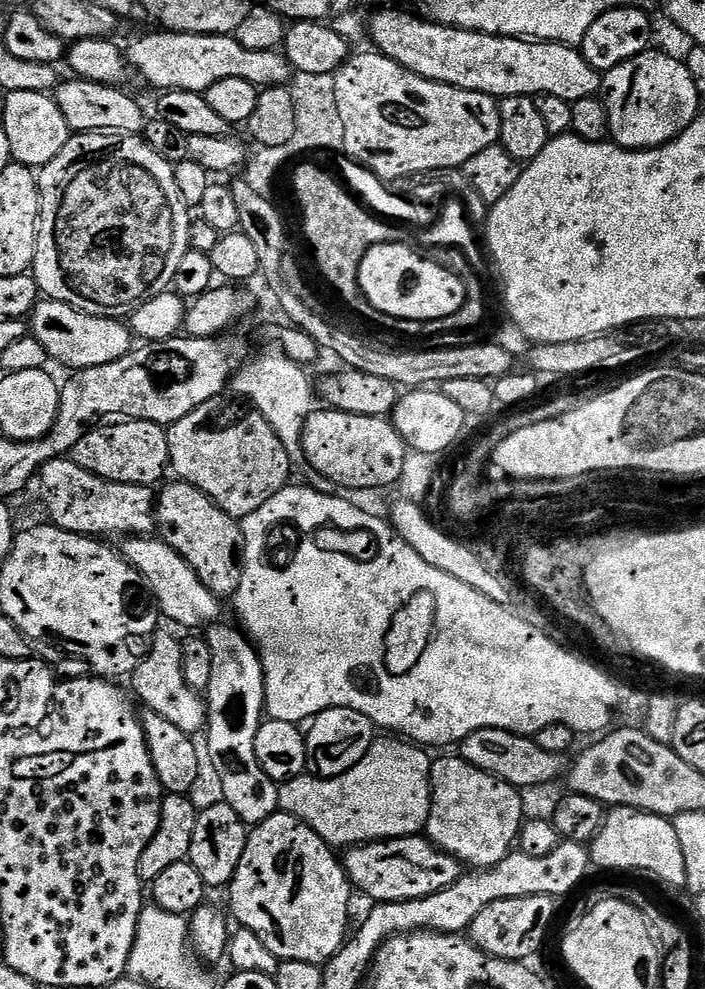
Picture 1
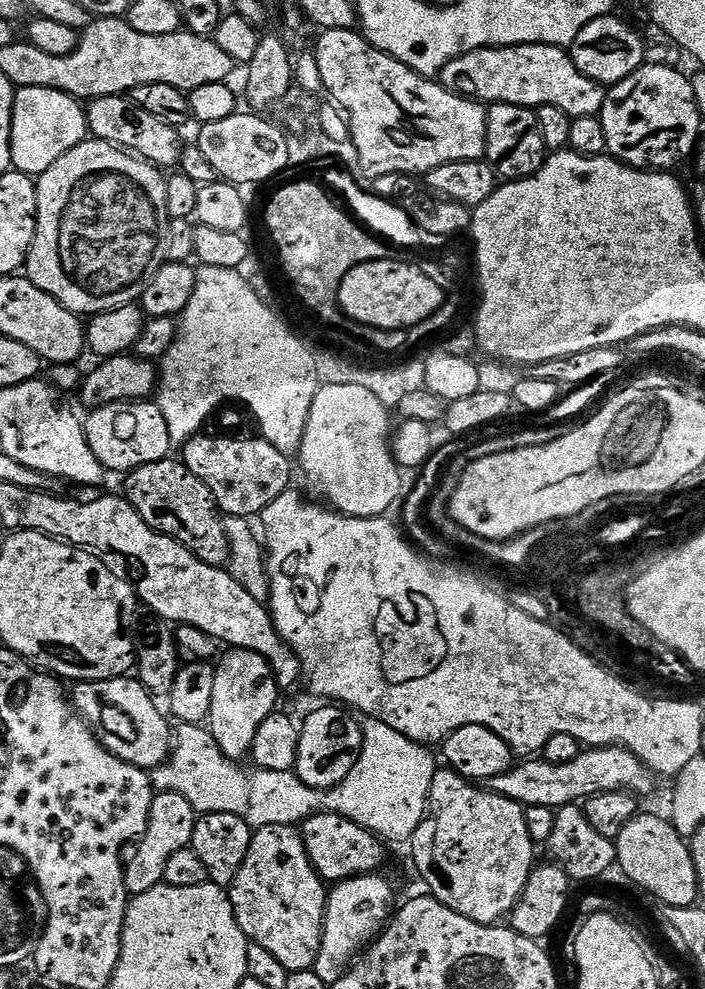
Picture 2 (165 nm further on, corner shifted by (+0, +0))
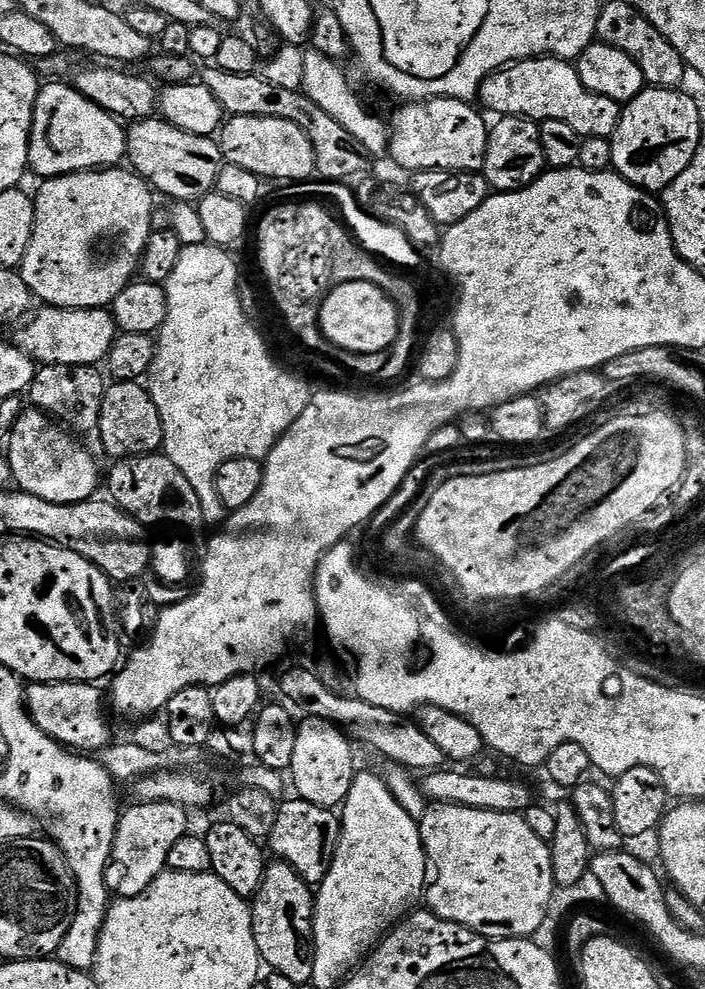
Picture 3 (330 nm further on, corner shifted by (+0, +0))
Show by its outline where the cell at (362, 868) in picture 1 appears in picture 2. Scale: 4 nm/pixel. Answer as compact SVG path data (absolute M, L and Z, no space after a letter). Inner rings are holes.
M319 812L304 821L302 835L306 854L316 873L325 882L353 880L356 876L370 876L383 869L380 867L384 864L385 841L333 812Z

